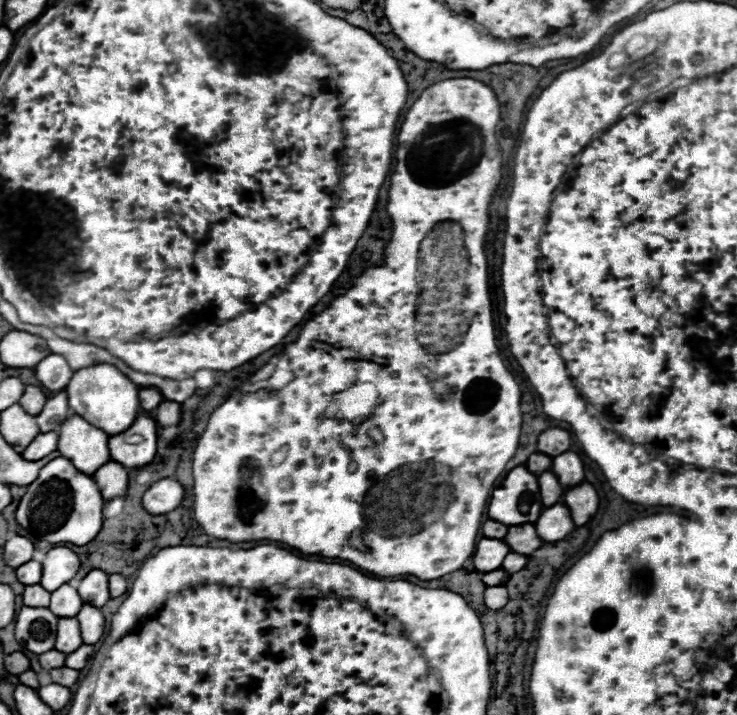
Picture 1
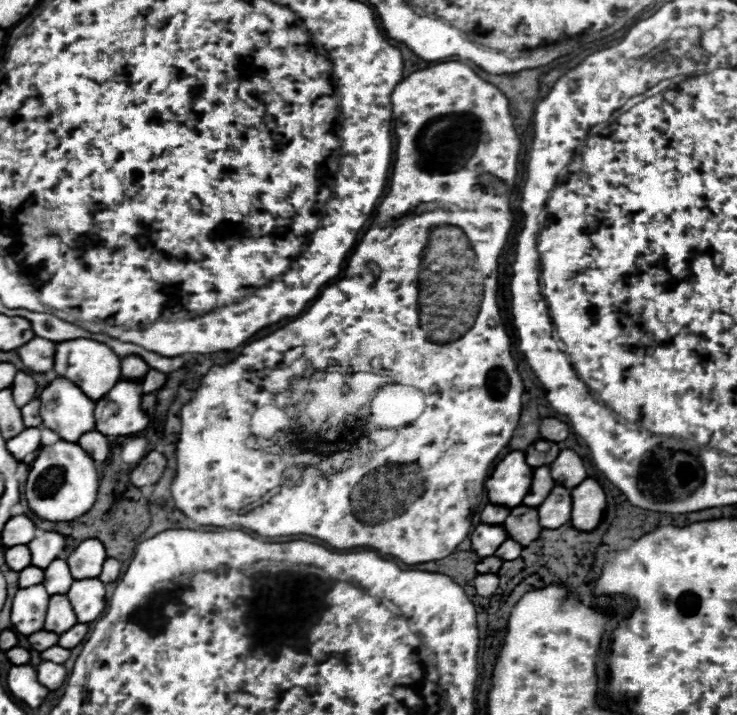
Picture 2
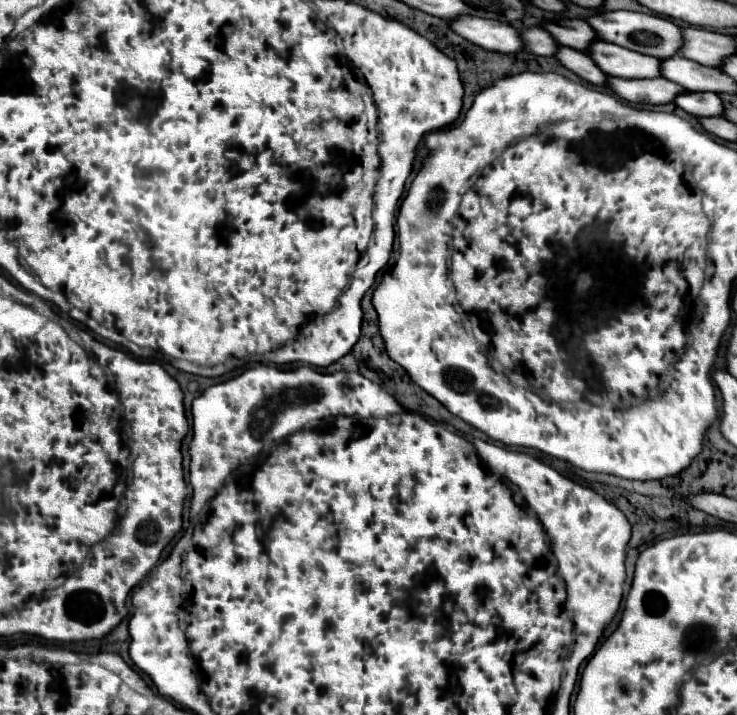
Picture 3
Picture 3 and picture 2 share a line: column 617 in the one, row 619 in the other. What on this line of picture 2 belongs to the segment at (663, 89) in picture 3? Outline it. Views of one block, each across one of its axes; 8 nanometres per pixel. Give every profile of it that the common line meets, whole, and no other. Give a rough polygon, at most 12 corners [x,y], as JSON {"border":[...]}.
{"border":[[100,578],[74,580],[66,594],[78,622],[96,620],[106,606]]}

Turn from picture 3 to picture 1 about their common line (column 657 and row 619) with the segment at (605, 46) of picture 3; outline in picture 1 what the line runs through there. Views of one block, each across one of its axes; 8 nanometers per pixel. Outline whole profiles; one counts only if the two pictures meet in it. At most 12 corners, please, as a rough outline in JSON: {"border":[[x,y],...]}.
{"border":[[58,618],[56,644],[72,652],[82,644],[76,618]]}

